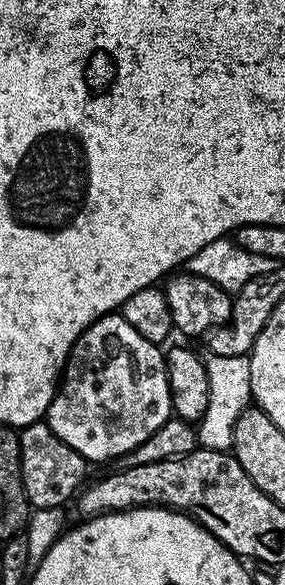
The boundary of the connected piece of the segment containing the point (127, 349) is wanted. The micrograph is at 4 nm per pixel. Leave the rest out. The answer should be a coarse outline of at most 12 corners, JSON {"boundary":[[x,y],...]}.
{"boundary":[[120,312],[81,332],[49,405],[86,461],[172,413],[162,346]]}

